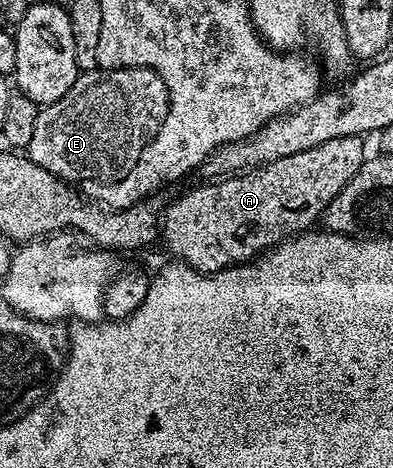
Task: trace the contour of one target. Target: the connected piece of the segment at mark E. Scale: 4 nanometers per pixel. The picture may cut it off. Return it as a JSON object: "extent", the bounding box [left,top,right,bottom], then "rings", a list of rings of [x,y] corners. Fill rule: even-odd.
{"extent":[28,69,170,183],"rings":[[[100,69],[79,72],[76,83],[56,103],[43,105],[38,110],[36,128],[28,146],[32,163],[44,167],[52,176],[67,183],[119,181],[140,159],[146,145],[158,134],[162,120],[168,115],[170,96],[160,75],[151,69]]]}

